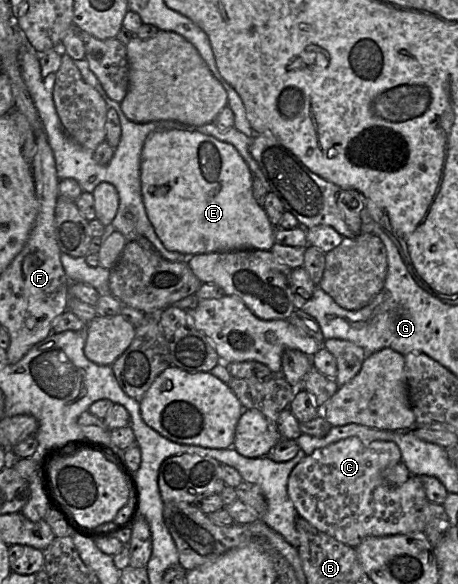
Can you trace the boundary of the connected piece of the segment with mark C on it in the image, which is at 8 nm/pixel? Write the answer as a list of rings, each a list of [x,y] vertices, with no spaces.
[[[348,437],[316,449],[300,461],[288,477],[288,495],[299,517],[307,520],[319,531],[353,548],[369,536],[382,537],[424,532],[426,506],[428,507],[429,500],[420,477],[411,475],[397,488],[389,488],[382,479],[382,471],[400,461],[401,452],[394,442],[382,440],[365,442],[358,437]]]

